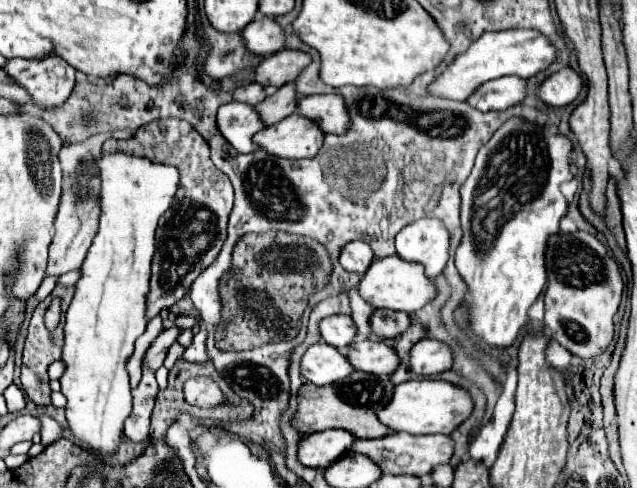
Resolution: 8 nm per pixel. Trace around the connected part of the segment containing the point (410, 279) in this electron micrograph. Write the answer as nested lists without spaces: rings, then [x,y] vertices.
[[[397,255],[375,259],[373,265],[361,277],[357,289],[361,299],[365,299],[373,309],[393,309],[393,311],[405,311],[405,313],[413,313],[421,309],[427,301],[435,297],[435,287],[425,277],[423,267],[419,263],[401,261]]]

